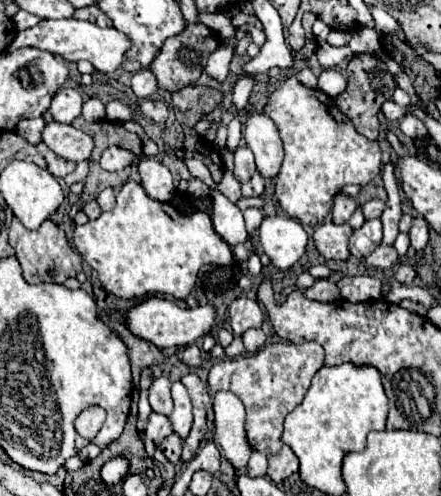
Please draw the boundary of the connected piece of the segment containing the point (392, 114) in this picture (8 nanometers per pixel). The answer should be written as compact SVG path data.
M385 101L383 107L381 107L381 111L385 113L385 117L387 117L389 121L399 121L399 119L403 119L403 115L405 115L405 109L399 107L395 101Z

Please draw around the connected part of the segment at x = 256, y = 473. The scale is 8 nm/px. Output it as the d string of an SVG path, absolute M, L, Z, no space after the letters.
M253 451L245 473L247 473L249 477L263 477L263 475L267 473L267 457L261 455L259 451Z

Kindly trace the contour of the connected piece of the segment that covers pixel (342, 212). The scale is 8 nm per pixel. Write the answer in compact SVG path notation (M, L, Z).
M337 195L335 197L335 205L331 211L331 219L339 225L339 223L347 223L349 217L353 215L353 211L357 209L357 201L349 195Z

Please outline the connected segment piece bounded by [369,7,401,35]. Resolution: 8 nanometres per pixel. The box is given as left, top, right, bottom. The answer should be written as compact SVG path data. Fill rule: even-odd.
M369 7L371 9L371 15L373 15L373 19L375 19L375 31L377 33L395 33L395 31L399 31L401 27L399 27L399 23L387 13L387 11L383 11L383 9L377 9L377 7Z

